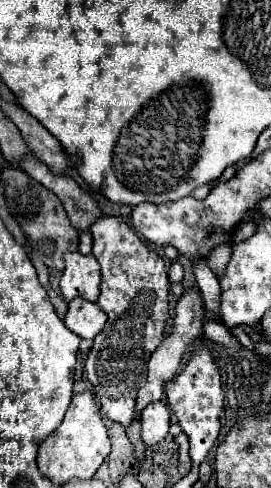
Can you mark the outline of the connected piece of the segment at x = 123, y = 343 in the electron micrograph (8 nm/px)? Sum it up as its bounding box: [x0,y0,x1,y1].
[87,217,169,427]

